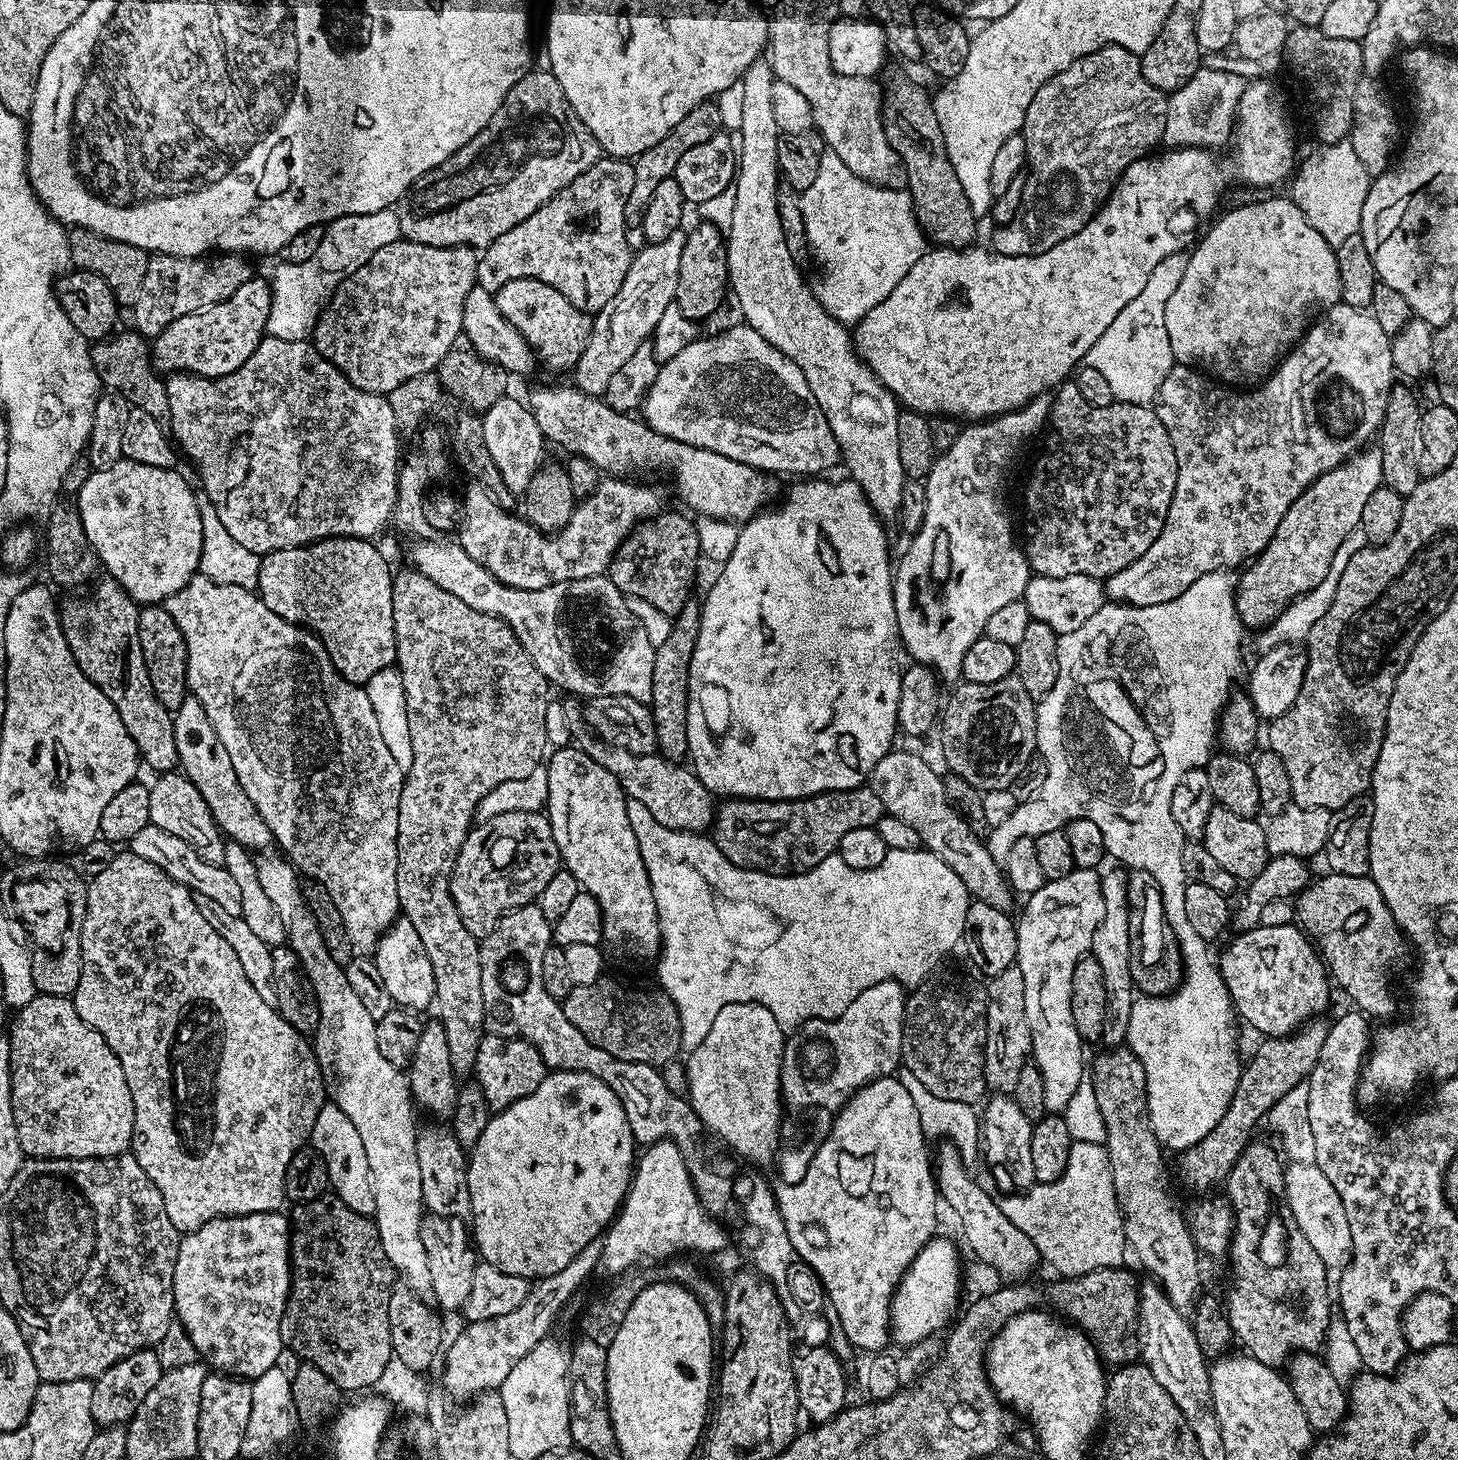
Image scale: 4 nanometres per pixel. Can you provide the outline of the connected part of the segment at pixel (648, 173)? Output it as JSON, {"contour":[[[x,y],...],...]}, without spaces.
{"contour":[[[716,102],[699,104],[694,106],[694,110],[690,110],[690,114],[686,114],[686,118],[682,118],[682,122],[678,122],[678,126],[674,126],[674,130],[670,130],[670,134],[666,134],[666,138],[662,138],[662,142],[650,146],[650,150],[646,150],[631,161],[634,170],[634,190],[630,190],[630,198],[626,202],[624,222],[627,227],[624,230],[624,237],[632,249],[639,250],[646,243],[644,231],[639,227],[654,189],[662,182],[666,182],[666,178],[674,175],[678,162],[682,159],[682,154],[686,154],[686,150],[714,138],[714,134],[718,134],[721,130],[720,108]]]}

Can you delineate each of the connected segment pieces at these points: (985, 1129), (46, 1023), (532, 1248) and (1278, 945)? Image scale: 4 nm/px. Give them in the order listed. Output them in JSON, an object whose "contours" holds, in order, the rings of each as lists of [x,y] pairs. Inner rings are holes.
{"contours":[[[[996,1094],[983,1105],[980,1116],[980,1139],[982,1141],[982,1160],[988,1163],[988,1172],[992,1180],[1004,1194],[1019,1194],[1027,1192],[1033,1184],[1034,1161],[1030,1155],[1030,1134],[1034,1123],[1012,1101],[1011,1095]],[[988,1104],[988,1105],[987,1105]]],[[[38,994],[26,1006],[15,1009],[12,1020],[12,1029],[6,1033],[6,1039],[10,1046],[10,1066],[12,1067],[12,1109],[14,1110],[14,1126],[18,1134],[20,1151],[25,1157],[39,1158],[42,1160],[93,1160],[103,1156],[119,1156],[127,1153],[132,1147],[132,1135],[134,1134],[134,1098],[130,1098],[130,1086],[126,1082],[126,1074],[122,1070],[122,1062],[106,1046],[106,1038],[98,1034],[78,1014],[78,1010],[72,1005],[67,996],[45,996]]],[[[549,1071],[542,1086],[538,1086],[538,1090],[534,1090],[534,1094],[526,1094],[526,1098],[518,1098],[518,1102],[514,1102],[506,1110],[495,1113],[492,1121],[486,1126],[486,1130],[482,1130],[482,1138],[478,1138],[478,1142],[470,1149],[468,1156],[468,1181],[470,1182],[470,1206],[472,1207],[470,1236],[474,1241],[479,1259],[485,1264],[498,1266],[498,1270],[502,1270],[506,1274],[518,1274],[530,1282],[535,1282],[542,1276],[558,1274],[558,1270],[563,1270],[576,1257],[578,1250],[582,1250],[590,1242],[600,1240],[602,1233],[615,1220],[621,1204],[624,1203],[628,1185],[632,1183],[634,1161],[637,1156],[638,1145],[632,1138],[630,1122],[626,1122],[626,1110],[618,1098],[618,1094],[614,1094],[614,1090],[610,1090],[610,1086],[606,1086],[606,1082],[594,1078],[594,1074],[585,1072]]],[[[1295,923],[1286,926],[1257,926],[1233,937],[1228,949],[1222,954],[1219,953],[1218,965],[1228,987],[1235,1015],[1239,1019],[1241,1016],[1250,1027],[1257,1028],[1261,1037],[1271,1038],[1291,1036],[1309,1020],[1325,1015],[1324,1011],[1328,1008],[1330,973],[1313,941]]]]}

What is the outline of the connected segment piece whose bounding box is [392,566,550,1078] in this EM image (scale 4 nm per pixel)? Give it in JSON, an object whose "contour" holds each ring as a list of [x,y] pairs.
{"contour":[[[405,566],[392,577],[392,601],[394,602],[394,638],[396,639],[395,667],[400,669],[404,697],[406,698],[406,722],[410,726],[410,746],[412,747],[412,764],[406,770],[402,794],[398,802],[398,902],[403,919],[414,925],[418,930],[418,938],[422,938],[422,946],[426,946],[426,955],[430,958],[430,966],[434,966],[434,986],[436,987],[435,1011],[442,1030],[446,1030],[446,1042],[450,1049],[450,1066],[457,1078],[468,1078],[475,1073],[478,1062],[478,1046],[482,1046],[486,1035],[484,1026],[484,1003],[482,1002],[482,966],[480,965],[480,940],[470,930],[458,914],[458,906],[450,894],[450,878],[454,870],[454,862],[458,858],[458,850],[462,850],[462,842],[474,827],[476,808],[482,798],[496,786],[510,779],[525,778],[533,773],[534,768],[542,764],[548,748],[548,691],[550,685],[544,675],[534,666],[530,654],[518,642],[514,630],[506,626],[498,618],[490,614],[482,614],[478,610],[470,610],[466,602],[454,598],[447,590],[442,590],[426,574],[416,571],[411,566]]]}

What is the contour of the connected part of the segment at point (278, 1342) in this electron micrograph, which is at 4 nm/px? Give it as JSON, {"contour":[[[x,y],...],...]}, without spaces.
{"contour":[[[277,1210],[274,1212],[255,1212],[245,1216],[219,1216],[214,1218],[202,1226],[198,1226],[192,1232],[183,1233],[174,1262],[174,1286],[172,1287],[174,1316],[186,1330],[186,1334],[190,1334],[190,1342],[194,1342],[197,1357],[203,1358],[213,1369],[219,1370],[221,1373],[243,1378],[249,1382],[257,1380],[262,1374],[266,1374],[266,1370],[276,1367],[278,1354],[284,1349],[282,1314],[286,1310],[286,1302],[292,1289],[292,1257],[290,1255],[292,1251],[292,1233],[289,1217],[285,1213],[283,1216],[282,1213],[283,1211]]]}

